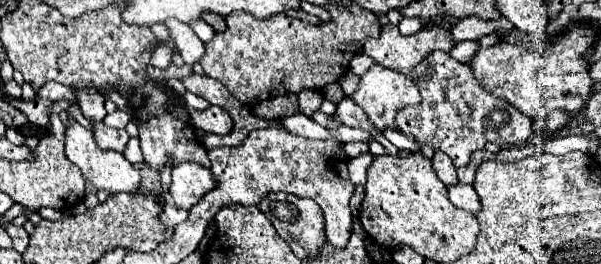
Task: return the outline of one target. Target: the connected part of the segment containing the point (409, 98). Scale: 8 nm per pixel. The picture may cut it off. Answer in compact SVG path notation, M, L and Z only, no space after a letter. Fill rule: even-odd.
M372 65L360 79L360 87L350 95L350 99L362 107L362 111L368 115L370 123L378 129L378 131L384 131L384 129L394 129L398 131L396 127L396 113L400 109L404 109L406 105L416 105L420 101L420 93L418 93L418 85L416 83L410 83L410 79L402 79L402 75L396 75L396 71L390 71L382 65Z

